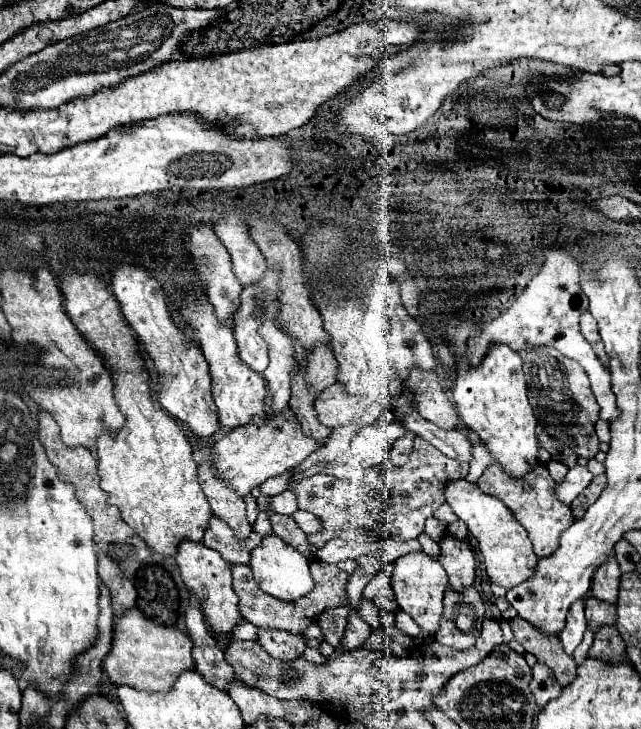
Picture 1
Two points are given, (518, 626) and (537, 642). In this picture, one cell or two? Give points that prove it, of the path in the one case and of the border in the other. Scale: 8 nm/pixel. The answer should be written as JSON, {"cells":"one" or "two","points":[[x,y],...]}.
{"cells":"one","points":[[538,640]]}

